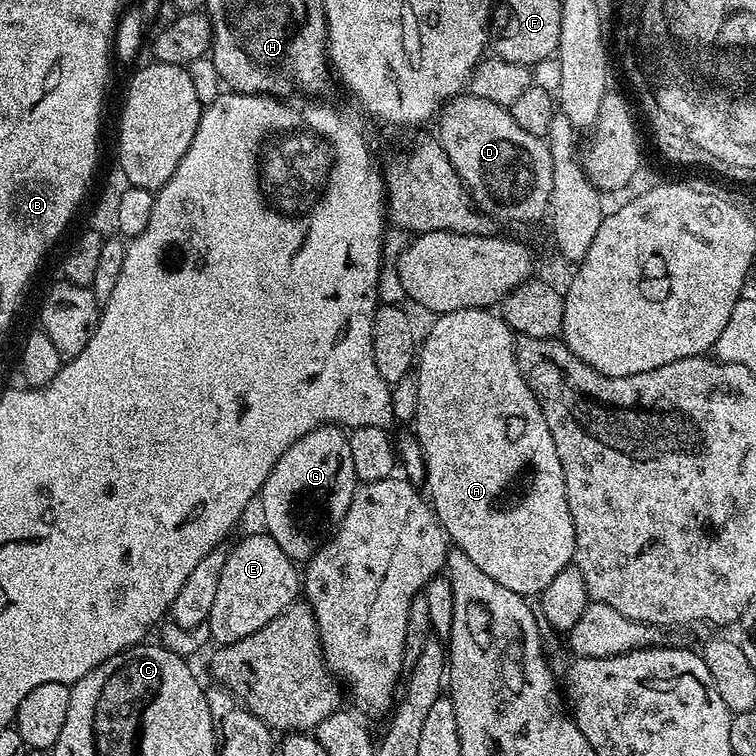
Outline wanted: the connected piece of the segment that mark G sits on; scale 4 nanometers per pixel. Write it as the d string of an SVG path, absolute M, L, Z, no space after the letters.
M335 424L318 426L310 430L310 434L298 438L298 442L294 442L294 446L290 446L290 450L286 450L286 454L278 458L274 470L270 470L270 478L266 478L258 497L260 512L264 515L263 531L272 536L278 546L282 546L291 560L307 562L342 522L346 510L350 510L350 502L357 487L354 458L350 458L348 432Z

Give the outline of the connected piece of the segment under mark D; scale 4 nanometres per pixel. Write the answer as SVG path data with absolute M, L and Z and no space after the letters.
M471 94L452 97L438 113L438 139L446 158L458 170L462 182L480 211L497 222L536 220L548 212L554 182L554 166L547 143L522 130L509 109Z

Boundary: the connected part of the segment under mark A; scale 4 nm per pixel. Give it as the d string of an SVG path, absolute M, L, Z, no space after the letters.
M463 308L453 312L437 315L432 329L422 336L418 348L418 363L414 368L416 385L418 386L418 406L414 421L414 435L424 455L424 476L426 479L427 499L432 510L444 528L449 541L464 551L498 586L506 586L506 590L514 590L514 594L525 598L539 597L541 592L554 582L557 574L573 563L576 554L576 531L570 518L570 506L566 502L566 478L562 470L562 462L558 462L558 449L554 446L554 434L550 426L546 426L546 418L540 409L538 398L530 390L526 378L522 378L522 370L518 370L516 361L516 341L512 328L504 321L504 317L487 308Z

